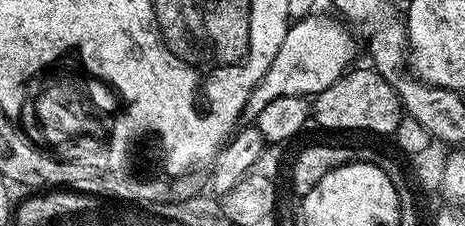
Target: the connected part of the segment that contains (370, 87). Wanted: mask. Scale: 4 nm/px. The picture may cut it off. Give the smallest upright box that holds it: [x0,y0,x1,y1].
[312,67,404,136]

